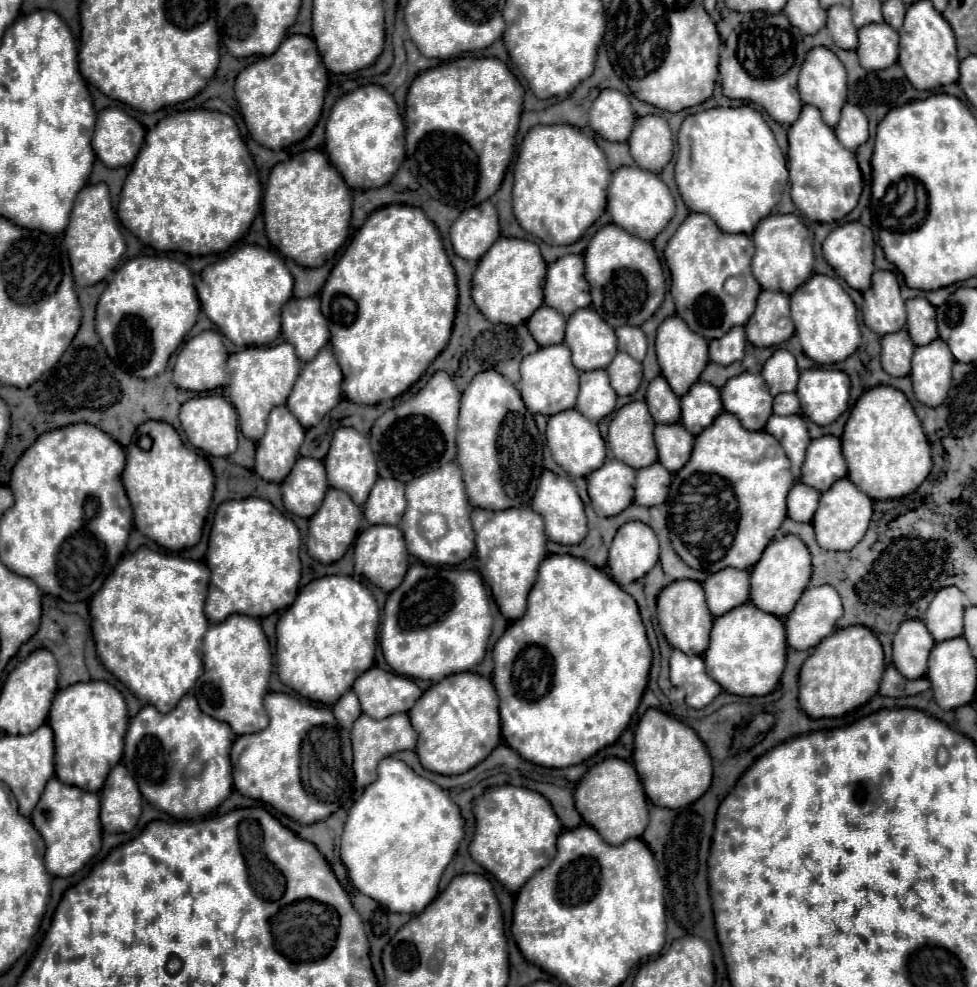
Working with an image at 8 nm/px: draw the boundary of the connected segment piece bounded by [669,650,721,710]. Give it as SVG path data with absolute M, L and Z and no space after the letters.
M679 650L671 652L669 680L673 686L685 690L685 702L691 708L705 708L721 692L721 686L707 676L701 656L687 656Z

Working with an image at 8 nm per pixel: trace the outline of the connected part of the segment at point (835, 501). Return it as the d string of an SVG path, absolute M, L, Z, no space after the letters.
M849 478L837 480L827 492L821 494L819 508L813 516L817 544L823 550L851 550L865 536L871 514L873 514L873 500L867 494L859 492L859 488L855 488L855 484L851 484Z

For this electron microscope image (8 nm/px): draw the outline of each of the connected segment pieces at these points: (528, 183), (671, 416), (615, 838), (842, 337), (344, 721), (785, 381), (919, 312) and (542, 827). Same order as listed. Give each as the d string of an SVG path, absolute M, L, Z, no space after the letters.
M571 124L535 126L523 138L513 170L513 214L527 234L551 246L573 244L603 214L611 170L593 138Z
M657 376L651 380L645 402L657 424L673 424L681 416L679 398L675 396L675 392L671 392L671 388L669 388L667 380L663 380L663 376Z
M605 758L591 766L579 780L575 790L575 808L581 818L593 826L607 844L623 844L629 838L641 838L647 826L647 802L639 776L631 762L621 758Z
M813 274L803 286L791 294L791 318L795 322L795 334L805 354L817 364L835 364L847 360L861 344L861 332L857 324L857 308L843 286L829 276Z
M345 692L335 704L333 704L333 714L337 718L337 722L349 730L353 726L353 722L359 718L361 708L359 708L359 700L355 696L355 692Z
M777 350L761 370L763 378L769 384L771 396L783 392L795 392L795 384L799 380L799 368L795 364L795 356L789 350Z
M925 298L907 300L907 330L917 346L929 344L937 338L935 308Z
M489 786L473 800L475 834L469 844L471 858L491 872L509 892L519 888L555 856L555 840L563 830L549 800L523 786Z

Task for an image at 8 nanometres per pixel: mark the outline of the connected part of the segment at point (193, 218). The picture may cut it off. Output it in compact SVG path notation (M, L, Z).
M183 110L167 116L147 132L143 148L125 178L117 206L119 220L141 242L159 252L185 252L205 256L227 250L251 226L261 204L261 184L253 158L239 136L231 116L215 110Z

